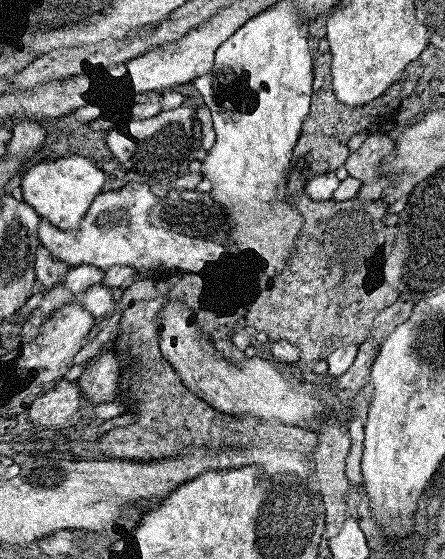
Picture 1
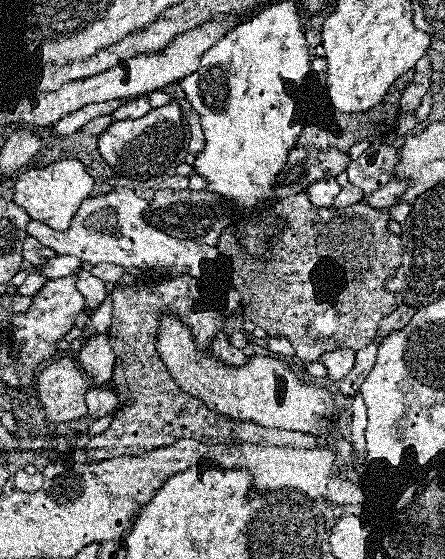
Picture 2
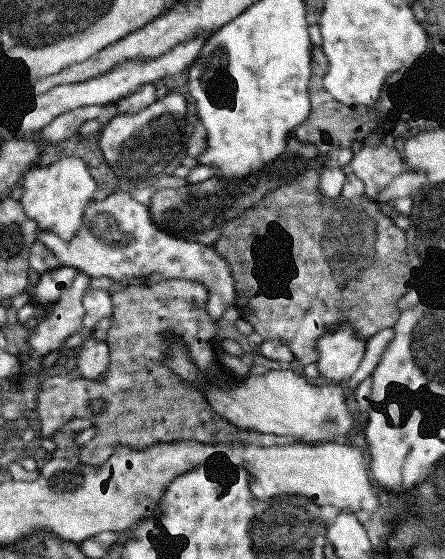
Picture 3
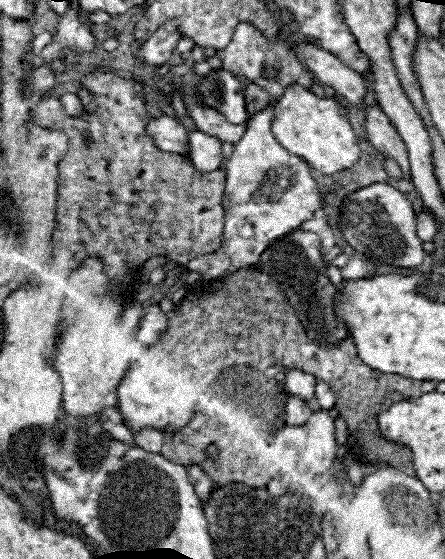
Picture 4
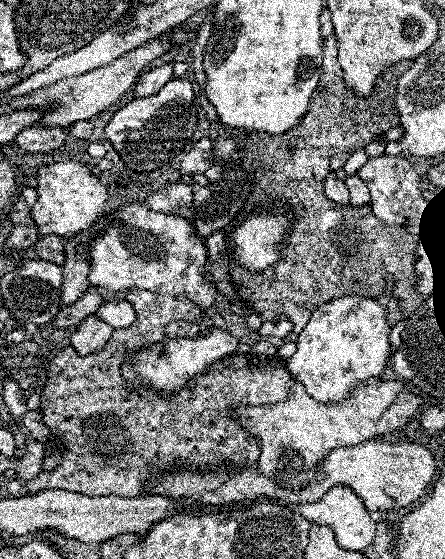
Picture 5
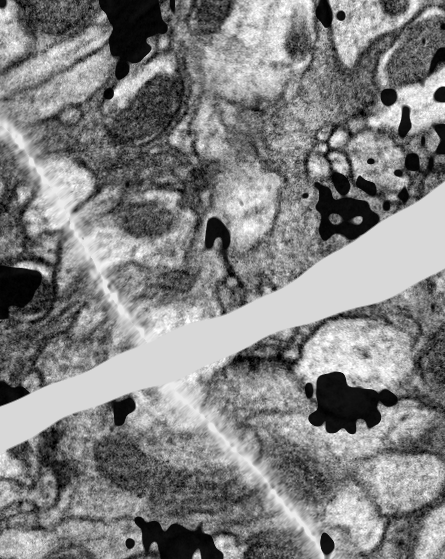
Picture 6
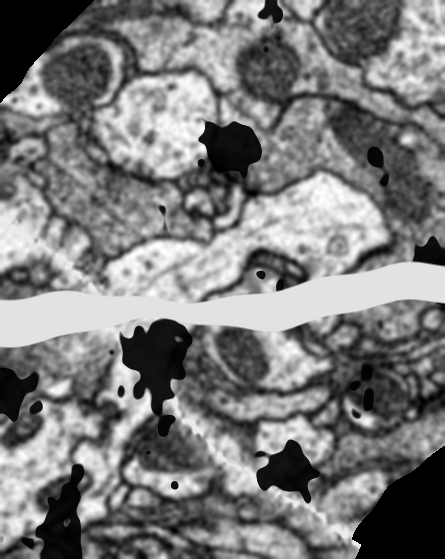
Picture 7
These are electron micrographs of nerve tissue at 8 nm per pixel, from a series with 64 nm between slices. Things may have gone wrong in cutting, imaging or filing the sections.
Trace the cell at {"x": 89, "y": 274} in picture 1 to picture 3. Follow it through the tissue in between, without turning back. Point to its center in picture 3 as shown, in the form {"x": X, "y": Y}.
{"x": 46, "y": 293}

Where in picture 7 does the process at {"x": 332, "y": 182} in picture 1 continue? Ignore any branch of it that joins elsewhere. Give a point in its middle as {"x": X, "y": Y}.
{"x": 77, "y": 239}

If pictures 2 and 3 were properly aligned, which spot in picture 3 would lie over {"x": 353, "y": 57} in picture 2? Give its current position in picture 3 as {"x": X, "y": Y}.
{"x": 352, "y": 53}

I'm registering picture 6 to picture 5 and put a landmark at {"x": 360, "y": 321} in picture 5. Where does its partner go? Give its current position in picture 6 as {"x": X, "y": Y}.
{"x": 372, "y": 342}

